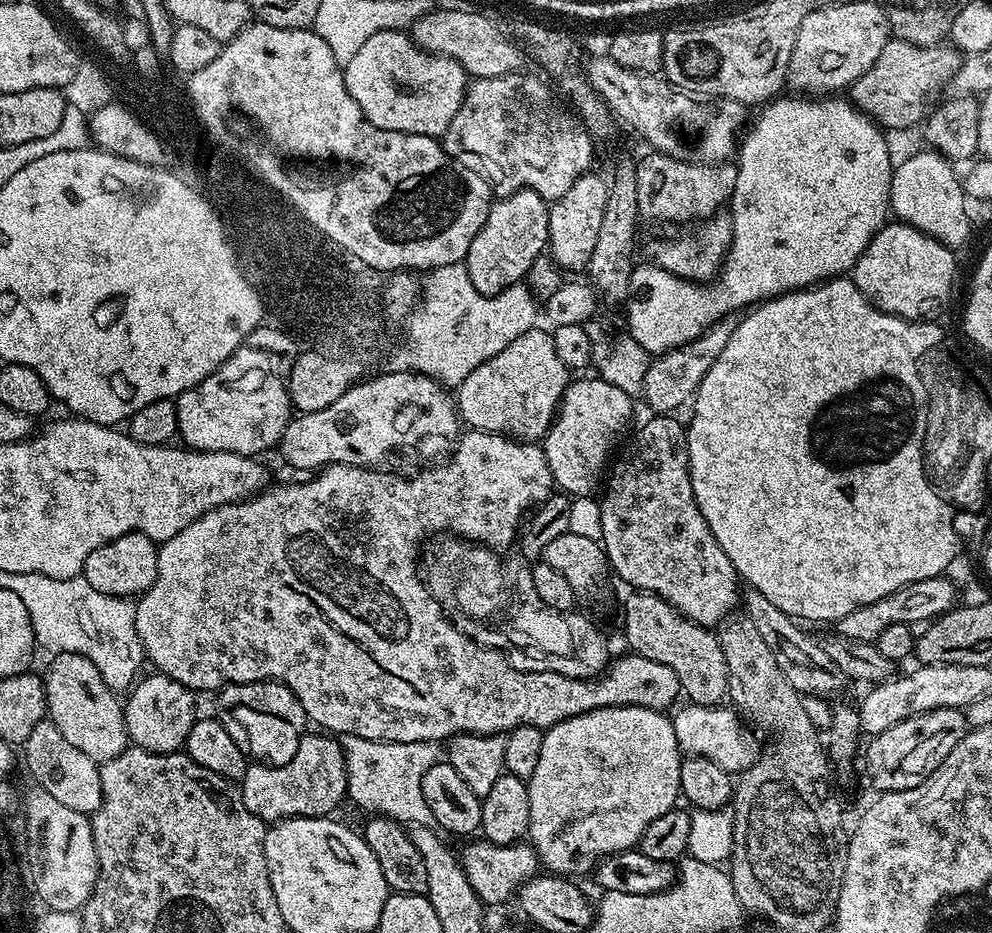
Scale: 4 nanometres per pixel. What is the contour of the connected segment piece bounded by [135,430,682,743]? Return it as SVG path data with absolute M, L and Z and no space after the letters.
M468 430L455 441L454 447L456 449L453 450L452 457L445 464L440 464L437 468L428 468L425 472L418 473L413 480L407 480L404 476L395 476L392 472L379 472L381 469L376 466L330 464L319 469L313 475L316 476L313 480L304 480L301 484L280 484L277 488L265 487L247 500L239 500L237 504L218 506L214 510L202 514L194 522L190 522L190 526L186 526L186 530L178 530L178 534L174 534L174 538L163 541L159 545L156 580L148 587L148 591L135 601L136 629L138 630L138 638L144 647L147 663L149 665L152 663L156 667L153 669L159 675L174 678L174 682L178 682L183 688L192 689L197 694L208 691L211 693L213 690L223 688L227 683L249 684L259 680L276 680L279 684L285 684L294 694L294 698L298 698L298 702L302 702L305 717L311 723L313 720L320 727L317 729L327 730L329 733L339 734L341 737L357 735L360 738L384 740L390 743L439 742L438 740L444 742L451 737L465 734L479 734L482 736L508 734L522 724L529 724L531 727L547 730L554 727L558 722L569 720L578 714L593 712L595 708L638 706L639 708L654 708L657 710L668 710L668 707L671 709L677 703L675 700L681 699L682 696L680 679L670 666L664 666L662 662L654 662L654 658L646 658L639 654L627 654L628 656L620 656L617 660L615 657L599 676L588 680L581 677L564 677L562 674L552 672L523 672L516 669L504 653L476 644L475 641L468 639L467 636L461 633L459 629L452 632L452 636L456 636L456 640L452 640L452 644L456 644L456 660L460 660L460 656L464 656L464 664L468 664L468 688L464 688L464 684L460 684L460 688L456 688L456 692L440 692L440 684L436 684L436 688L432 688L432 692L428 692L428 688L416 688L416 680L420 680L420 676L416 676L416 672L412 672L412 680L405 681L405 679L390 674L390 671L382 669L359 642L355 641L354 638L347 637L342 630L338 630L337 624L334 623L335 619L329 619L328 614L318 604L306 600L306 596L300 592L300 566L306 566L307 564L300 564L300 560L304 556L308 556L308 560L314 558L311 566L320 568L320 564L322 564L320 560L326 560L326 558L320 558L320 556L331 554L332 558L338 558L344 562L354 562L354 566L362 566L365 575L376 582L378 587L384 588L397 599L401 604L402 613L406 617L415 617L412 622L416 626L416 632L420 632L420 624L424 624L424 628L444 628L444 621L448 617L444 612L438 610L436 600L428 592L423 579L418 575L418 553L425 541L437 534L448 533L453 537L473 541L493 550L505 550L504 548L510 547L511 544L513 547L518 536L518 529L522 524L520 515L523 512L531 513L554 492L552 471L548 465L544 449L539 443L521 443L518 440L508 439L506 436L496 435L492 432Z

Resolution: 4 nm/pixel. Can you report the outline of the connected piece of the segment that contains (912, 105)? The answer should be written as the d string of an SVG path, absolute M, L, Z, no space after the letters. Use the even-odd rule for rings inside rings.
M889 38L886 46L882 46L882 54L878 54L878 62L852 83L851 103L884 130L923 125L933 103L932 95L952 79L961 59L961 53L944 42L932 48L920 48L910 42Z

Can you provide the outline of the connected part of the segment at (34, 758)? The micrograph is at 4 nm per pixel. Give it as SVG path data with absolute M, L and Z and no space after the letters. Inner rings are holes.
M45 718L30 730L30 738L22 745L22 764L28 767L28 772L33 776L35 783L46 794L50 794L62 802L62 806L70 806L70 810L78 810L84 815L91 815L98 810L100 805L100 767L97 761L91 760L82 750L77 750L71 742L66 742L62 734Z

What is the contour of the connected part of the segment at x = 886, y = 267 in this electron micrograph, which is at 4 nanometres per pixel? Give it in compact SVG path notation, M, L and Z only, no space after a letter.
M888 222L873 236L866 250L856 259L850 278L856 284L856 289L883 312L892 316L901 316L903 320L931 321L939 312L948 308L952 300L952 287L956 284L956 256L957 253L948 245L919 232L914 226L903 222Z

